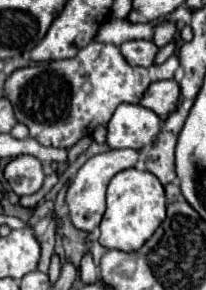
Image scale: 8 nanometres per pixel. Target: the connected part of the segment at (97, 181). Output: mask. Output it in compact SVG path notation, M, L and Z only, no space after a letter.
M108 150L102 154L92 156L74 176L74 180L68 186L66 192L66 204L70 208L70 222L84 232L94 232L104 216L106 210L106 186L112 180L114 174L126 170L126 168L134 168L138 160L138 152L136 150Z

